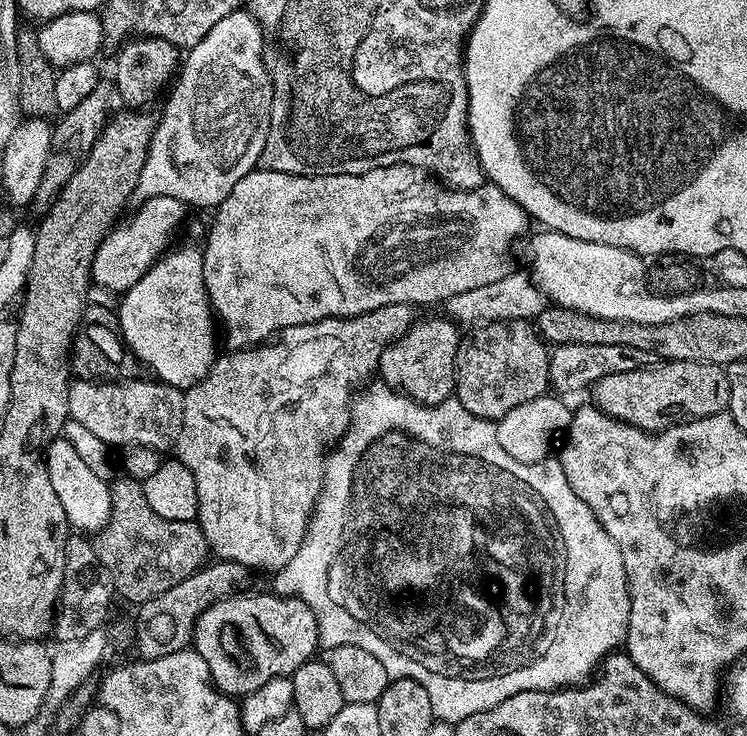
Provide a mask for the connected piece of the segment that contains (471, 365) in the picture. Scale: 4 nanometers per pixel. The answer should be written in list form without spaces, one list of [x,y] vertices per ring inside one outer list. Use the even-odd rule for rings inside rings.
[[[496,320],[492,324],[473,327],[461,339],[456,355],[455,399],[466,406],[470,414],[483,420],[498,421],[522,402],[545,395],[549,391],[548,357],[550,348],[539,332],[526,320]]]

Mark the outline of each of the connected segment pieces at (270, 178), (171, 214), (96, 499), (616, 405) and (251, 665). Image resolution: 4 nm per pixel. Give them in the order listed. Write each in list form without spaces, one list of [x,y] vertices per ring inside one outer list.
[[[392,164],[389,168],[375,168],[374,170],[366,170],[362,174],[330,174],[329,176],[295,176],[294,174],[286,174],[285,172],[266,172],[257,170],[246,174],[246,178],[242,178],[242,182],[237,182],[234,190],[230,190],[230,194],[226,194],[226,198],[214,210],[216,216],[212,220],[212,225],[208,228],[208,237],[202,243],[202,278],[204,279],[204,294],[209,304],[212,306],[215,319],[218,321],[219,327],[222,329],[222,340],[229,345],[232,350],[242,348],[251,348],[257,344],[263,344],[271,341],[278,333],[290,326],[302,326],[310,322],[318,322],[326,318],[346,318],[347,316],[357,316],[358,314],[366,314],[370,310],[376,310],[378,306],[390,306],[391,304],[410,304],[419,306],[419,304],[440,304],[443,305],[450,298],[454,298],[454,294],[466,294],[466,290],[478,290],[478,286],[486,286],[490,282],[498,282],[498,278],[504,275],[508,264],[508,251],[512,248],[512,243],[527,230],[530,225],[530,217],[527,212],[522,210],[522,206],[518,206],[518,202],[514,202],[514,198],[510,198],[497,184],[485,182],[478,188],[471,188],[465,192],[459,190],[447,190],[448,192],[436,192],[429,202],[428,208],[415,208],[412,200],[408,196],[412,196],[416,192],[416,180],[412,176],[400,176],[402,172],[401,165]]]
[[[158,196],[143,201],[139,207],[129,220],[121,219],[98,246],[92,263],[92,284],[95,287],[123,294],[169,251],[168,239],[171,238],[172,231],[183,222],[186,206],[178,198]]]
[[[53,438],[47,441],[44,454],[44,469],[46,474],[50,474],[50,482],[54,485],[54,494],[58,494],[58,502],[62,502],[62,510],[66,512],[69,529],[75,530],[80,534],[95,534],[101,528],[106,526],[108,515],[110,514],[110,506],[112,505],[112,492],[107,479],[98,474],[94,474],[94,470],[90,470],[90,466],[86,466],[86,462],[82,462],[78,452],[74,450],[74,446],[70,446],[70,442],[63,438]]]
[[[660,360],[647,364],[638,370],[626,370],[622,374],[606,374],[590,389],[591,403],[616,420],[624,420],[628,424],[644,429],[653,434],[662,428],[670,428],[681,418],[697,420],[703,416],[713,416],[725,411],[730,398],[730,382],[726,382],[724,368],[718,364],[707,364],[701,360]]]
[[[260,592],[257,596],[237,594],[214,602],[205,612],[201,612],[192,627],[191,647],[202,656],[212,683],[225,696],[243,698],[272,678],[291,677],[298,666],[317,655],[320,622],[314,610],[310,610],[310,606],[306,606],[306,602],[302,602],[298,596],[282,596],[269,592]]]

